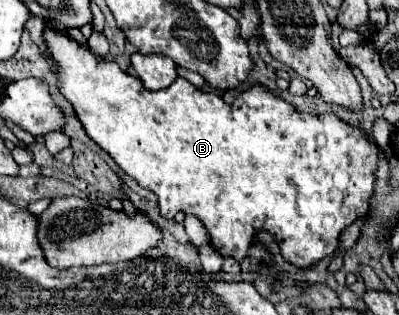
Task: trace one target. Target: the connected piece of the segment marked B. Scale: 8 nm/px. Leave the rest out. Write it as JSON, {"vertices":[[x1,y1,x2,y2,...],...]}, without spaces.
{"vertices":[[50,26,44,28,44,42,48,48,50,58,56,62,56,72,58,72,58,90,60,94,72,104,78,120,84,126,84,132,102,148,106,150,114,162,130,176,134,178,140,186,152,190,158,196,158,204,160,204,160,214,164,218,174,218,174,214,178,210,182,210,184,214,194,214,202,220,202,224,206,226,208,234,212,236,210,244,222,254,222,256,232,256,238,262,242,262,244,256,250,256,254,264,258,264,262,258,268,258,266,252,262,252,258,246,252,246,252,238,258,230,268,230,276,242,282,248,282,256,292,262,298,268,308,268,316,262,320,262,326,256,332,256,338,248,338,236,340,232,352,224,356,218,364,216,370,208,370,196,372,196,372,186,374,186,374,172,376,172,376,148,366,140,366,136,360,130,354,130,350,126,346,126,338,116,334,114,302,114,298,110,294,110,294,106,290,106,288,102,284,102,282,98,276,98,274,94,270,94,266,88,262,86,252,86,248,88,250,92,246,92,246,98,236,98,234,104,226,104,218,94,214,92,204,92,194,88,188,80,184,78,176,78,174,84,170,84,168,88,160,90,160,92,150,92,144,90,142,82,136,76,126,74,124,70,120,70,118,64,108,64,104,58,100,58,98,54,94,54,88,46,78,44,76,40,72,40,68,34,58,32]]}

